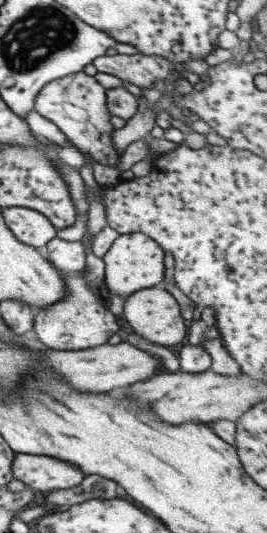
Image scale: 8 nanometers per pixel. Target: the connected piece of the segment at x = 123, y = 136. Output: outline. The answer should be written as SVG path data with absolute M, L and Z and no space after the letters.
M149 105L145 112L135 113L123 128L115 129L112 132L112 143L116 150L123 154L130 144L143 141L150 136L151 129L155 124L155 111Z

